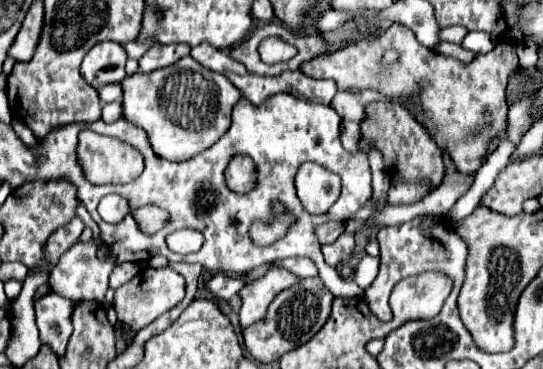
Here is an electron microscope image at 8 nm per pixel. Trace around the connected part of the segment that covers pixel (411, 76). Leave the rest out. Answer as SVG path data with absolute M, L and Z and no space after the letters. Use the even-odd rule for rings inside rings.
M393 23L389 29L349 43L347 47L313 57L301 63L301 73L313 79L331 79L341 89L375 89L391 101L405 105L415 119L429 131L437 147L449 155L457 173L475 175L485 163L489 143L505 137L507 125L507 81L519 69L515 47L495 45L489 53L477 53L471 63L461 63L427 49L411 29ZM385 51L397 51L397 61L383 65Z

